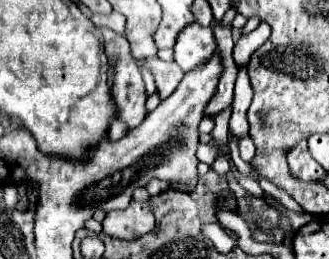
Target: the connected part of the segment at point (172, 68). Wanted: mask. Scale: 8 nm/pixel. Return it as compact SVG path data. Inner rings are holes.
M149 57L142 60L142 64L149 67L153 73L155 83L157 83L157 91L159 91L161 99L169 97L175 91L175 87L181 83L183 75L185 75L181 71L181 67L174 61L165 62L158 57Z

